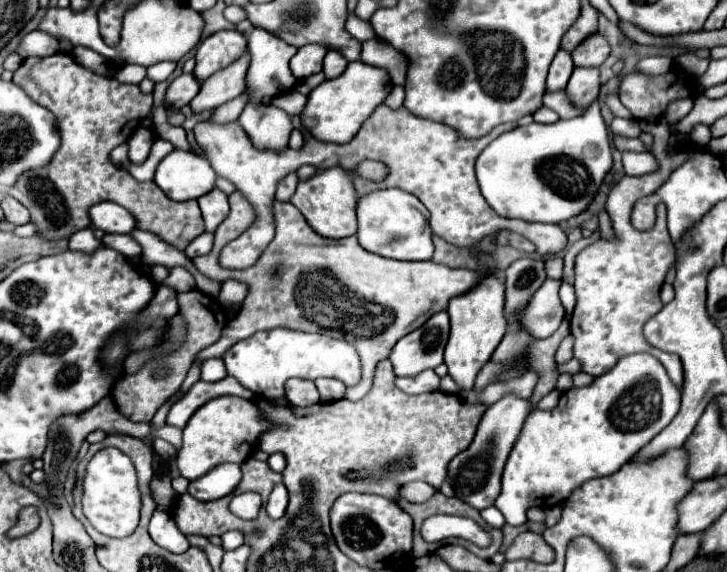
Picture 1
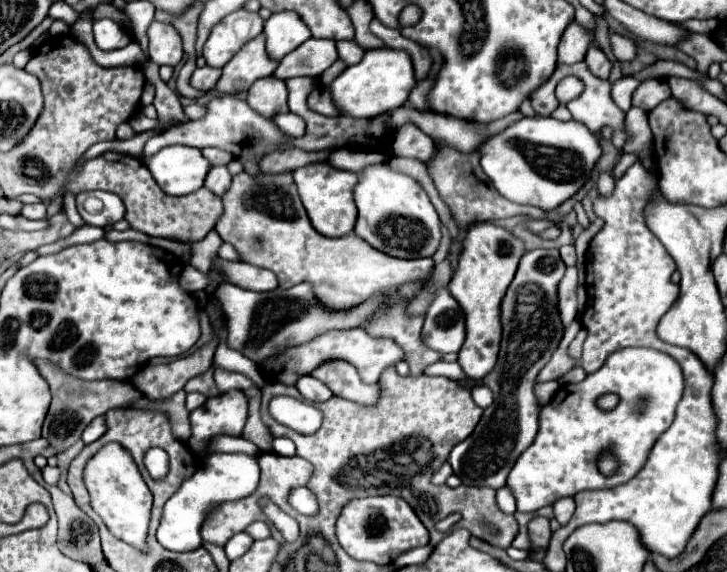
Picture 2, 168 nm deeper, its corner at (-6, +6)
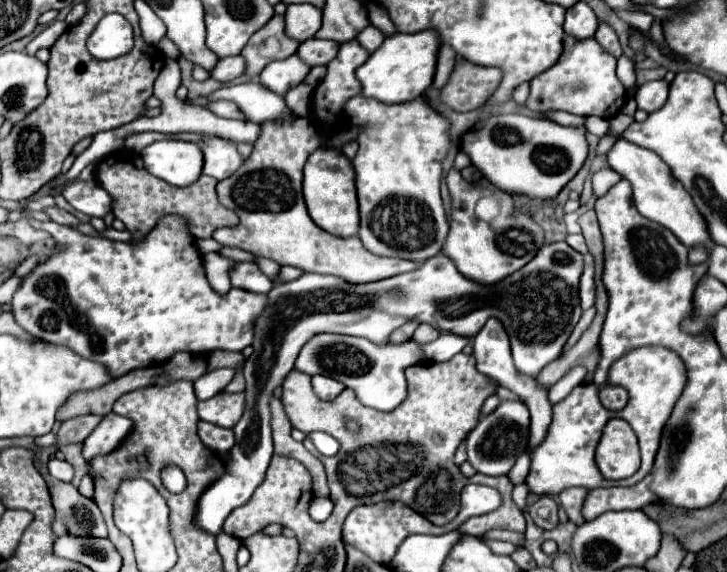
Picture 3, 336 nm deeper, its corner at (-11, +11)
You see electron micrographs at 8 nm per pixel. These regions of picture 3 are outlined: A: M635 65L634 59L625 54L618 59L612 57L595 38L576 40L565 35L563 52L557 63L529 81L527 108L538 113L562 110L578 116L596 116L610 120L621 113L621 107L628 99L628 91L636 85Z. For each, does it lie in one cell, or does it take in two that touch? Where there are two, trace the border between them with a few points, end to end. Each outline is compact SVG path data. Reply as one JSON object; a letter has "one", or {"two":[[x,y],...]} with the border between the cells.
{"A":{"two":[[617,59],[615,75],[627,91]]}}

